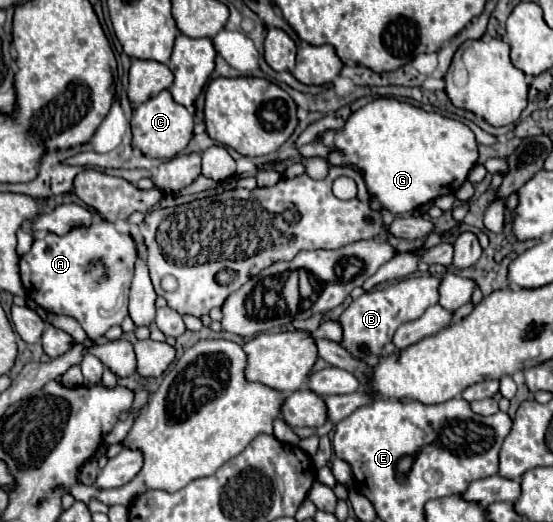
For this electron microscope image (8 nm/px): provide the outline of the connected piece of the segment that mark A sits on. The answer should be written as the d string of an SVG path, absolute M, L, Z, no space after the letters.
M92 221L90 227L76 227L66 235L48 233L42 239L36 239L32 249L20 257L20 277L22 285L32 301L38 307L56 313L74 317L90 339L102 337L112 325L120 325L128 315L128 289L134 275L136 245L132 237L122 235L110 221Z

